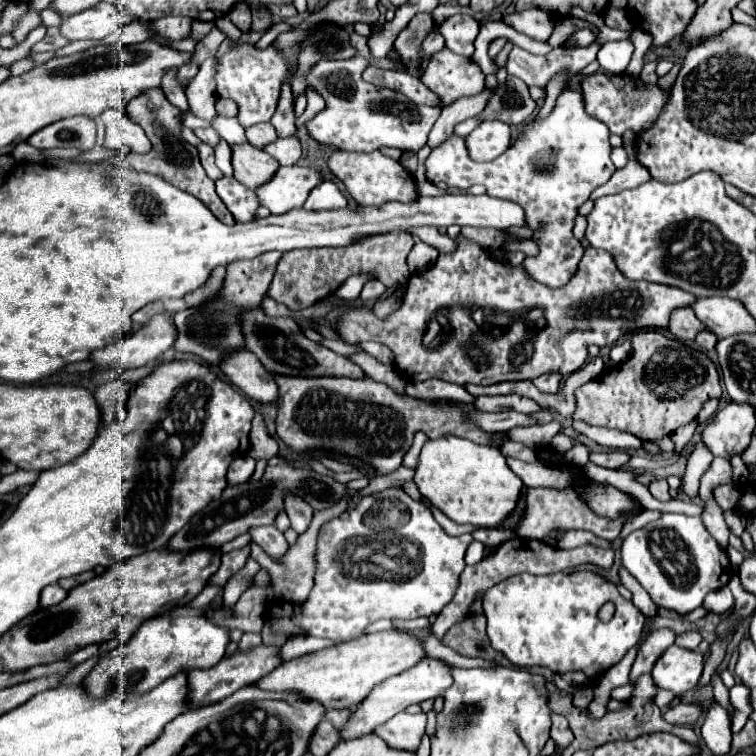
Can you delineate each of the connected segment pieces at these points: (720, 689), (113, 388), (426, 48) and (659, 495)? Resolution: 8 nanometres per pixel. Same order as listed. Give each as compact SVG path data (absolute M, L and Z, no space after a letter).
M714 672L714 674L712 675L711 680L713 683L713 694L714 694L715 700L722 707L727 709L730 715L732 715L734 713L734 708L731 705L729 700L729 696L728 696L729 690L725 687L725 685L722 682L722 679L720 678L720 676L716 674L716 672Z
M111 381L95 389L95 397L103 411L103 423L115 421L120 411L124 411L125 415L129 389L131 389L131 383L125 383L125 381Z
M429 31L429 33L425 35L425 39L423 39L423 43L421 43L421 51L419 51L421 61L425 61L427 57L433 57L433 55L439 53L443 47L445 47L445 39L443 39L439 33Z
M665 479L651 481L651 483L649 483L649 491L651 491L651 495L653 495L655 499L659 499L659 501L669 501L669 499L671 499L671 497L669 497L669 485L667 485Z

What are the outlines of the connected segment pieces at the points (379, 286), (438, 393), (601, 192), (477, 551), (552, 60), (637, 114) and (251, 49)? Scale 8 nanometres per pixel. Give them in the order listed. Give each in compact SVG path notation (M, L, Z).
M369 281L369 283L363 285L363 289L361 289L357 299L361 303L365 303L365 301L379 301L385 295L385 291L387 291L387 287L381 281Z
M427 379L427 381L407 381L405 393L419 393L415 397L419 399L449 399L449 401L461 401L461 403L473 403L473 395L469 395L461 385L447 383L443 379Z
M629 161L623 169L617 169L617 171L613 173L613 177L611 177L605 185L597 187L591 194L590 199L597 200L599 197L613 195L613 193L621 193L623 189L637 187L639 183L645 183L647 177L651 177L647 169L639 167L637 161Z
M473 541L471 545L469 545L469 549L467 549L467 555L465 555L465 561L467 561L467 565L473 565L473 563L477 563L477 561L481 561L483 559L483 543L481 541Z
M559 45L547 55L526 54L526 51L513 47L507 61L507 73L523 79L529 85L537 85L547 89L547 83L559 75L567 73L567 77L575 77L581 69L585 69L597 55L599 47L581 47L581 45Z
M597 71L593 75L585 75L581 81L581 93L585 111L603 121L613 135L623 137L627 131L633 131L635 135L649 131L655 127L657 119L661 117L671 93L659 85L645 83L641 77L631 77L627 73L603 73Z
M237 41L223 57L215 61L217 95L231 97L239 103L239 123L243 127L269 121L277 109L283 83L295 75L297 67L291 65L291 61L283 55L283 51L275 45L275 41L265 49L259 49L255 43Z

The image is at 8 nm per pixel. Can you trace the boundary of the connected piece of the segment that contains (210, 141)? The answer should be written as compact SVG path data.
M209 127L209 129L195 129L195 133L197 133L197 137L199 137L203 143L207 143L207 145L211 145L211 147L217 147L219 141L221 141L219 133L217 133L213 127Z

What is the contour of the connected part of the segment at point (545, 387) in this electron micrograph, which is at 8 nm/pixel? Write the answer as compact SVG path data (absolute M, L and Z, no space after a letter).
M541 375L537 379L533 379L533 385L543 391L543 393L557 393L559 391L559 383L561 383L561 375Z

